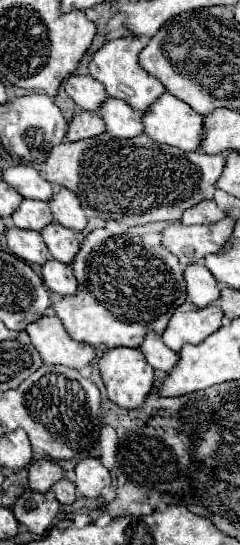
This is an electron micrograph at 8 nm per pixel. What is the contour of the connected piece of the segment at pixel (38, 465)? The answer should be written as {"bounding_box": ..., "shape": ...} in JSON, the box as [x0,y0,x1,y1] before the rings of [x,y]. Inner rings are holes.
{"bounding_box":[29,458,65,492],"shape":[[[49,458],[35,460],[29,466],[29,486],[37,492],[47,492],[63,476],[65,476],[63,468],[57,462],[49,460]]]}

